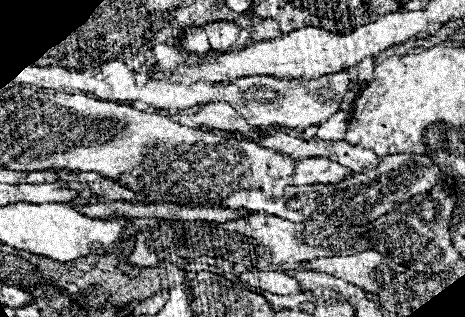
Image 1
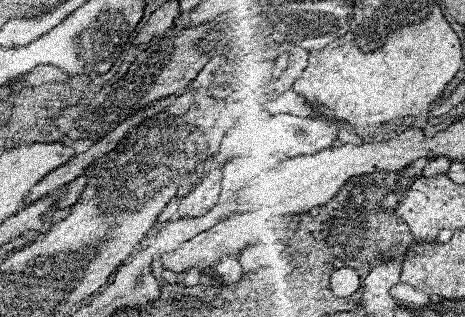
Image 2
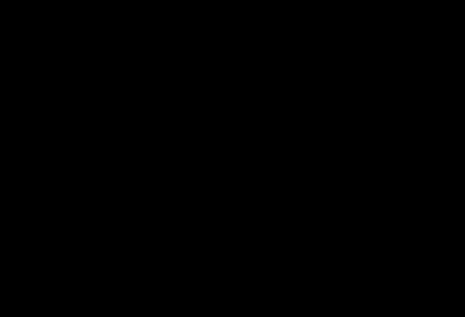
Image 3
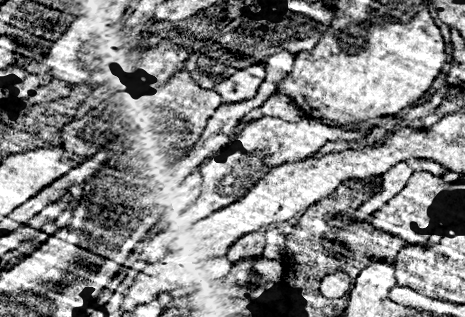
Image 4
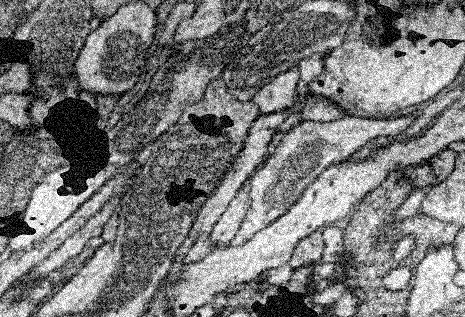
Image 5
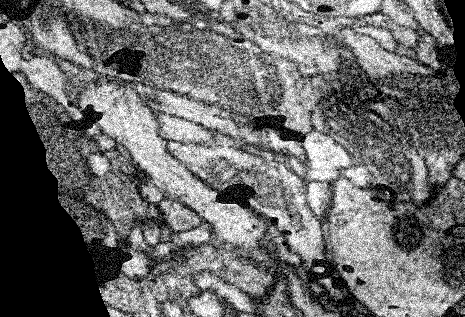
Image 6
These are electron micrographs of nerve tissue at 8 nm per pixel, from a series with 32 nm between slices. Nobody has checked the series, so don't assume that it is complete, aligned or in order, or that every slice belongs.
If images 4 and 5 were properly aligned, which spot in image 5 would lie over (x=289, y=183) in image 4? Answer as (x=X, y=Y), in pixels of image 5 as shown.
(x=338, y=182)

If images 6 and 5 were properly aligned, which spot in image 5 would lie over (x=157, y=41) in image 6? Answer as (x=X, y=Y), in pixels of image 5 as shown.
(x=133, y=232)

